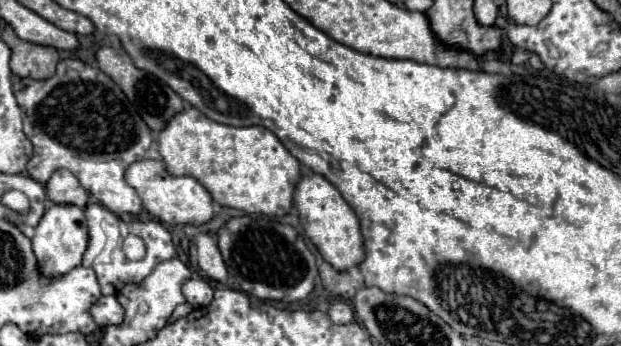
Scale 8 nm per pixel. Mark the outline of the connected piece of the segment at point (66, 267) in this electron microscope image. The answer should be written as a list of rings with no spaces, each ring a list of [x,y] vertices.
[[[56,204],[46,210],[40,224],[36,226],[36,234],[32,238],[32,250],[38,260],[38,272],[44,278],[60,278],[68,274],[72,268],[80,266],[82,254],[88,244],[88,228],[84,210],[70,204]]]

